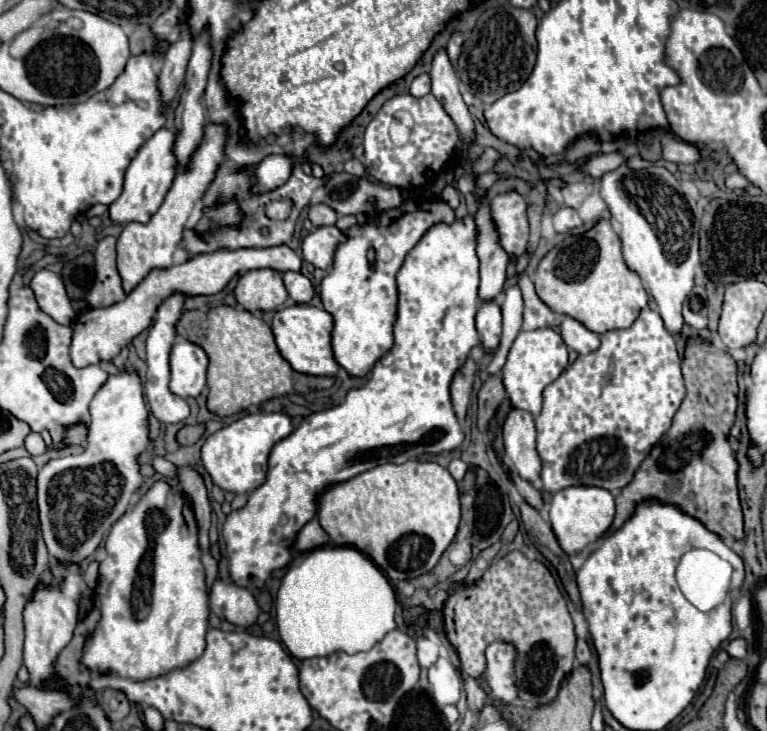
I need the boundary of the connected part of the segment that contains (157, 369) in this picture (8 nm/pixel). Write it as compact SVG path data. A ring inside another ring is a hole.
M172 293L168 295L158 311L156 311L156 319L154 319L154 325L148 333L148 339L146 339L146 363L148 363L148 373L146 373L146 399L148 399L148 405L150 405L150 411L152 415L160 421L160 423L180 423L184 421L188 415L190 415L190 409L186 405L186 401L174 393L170 393L168 389L168 381L170 381L170 367L168 367L168 355L170 355L170 347L172 347L172 341L176 337L176 331L174 331L174 325L182 313L182 307L184 307L184 299L186 295L184 293Z

